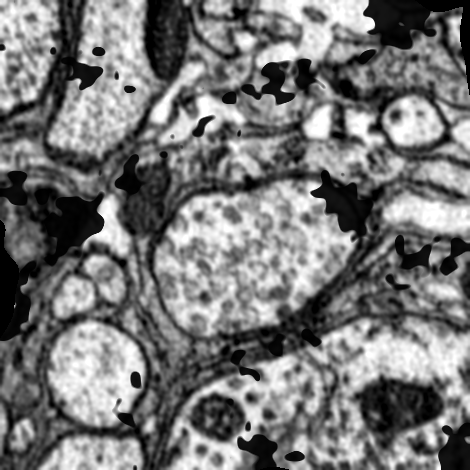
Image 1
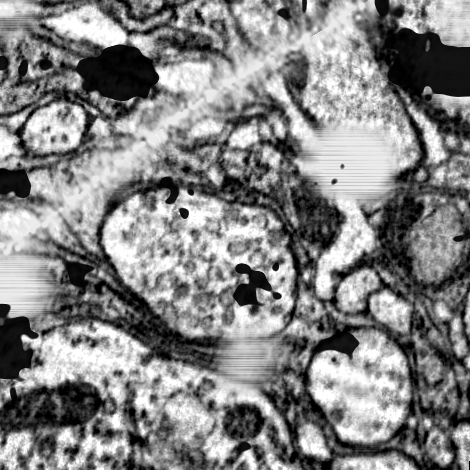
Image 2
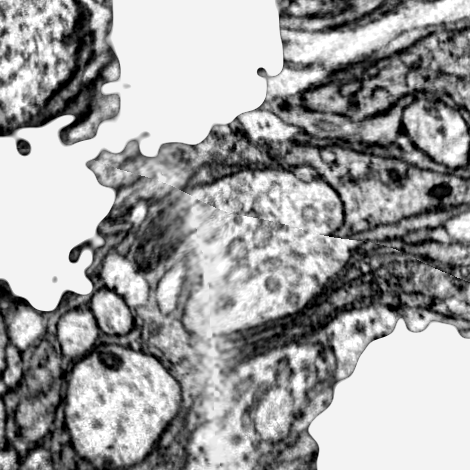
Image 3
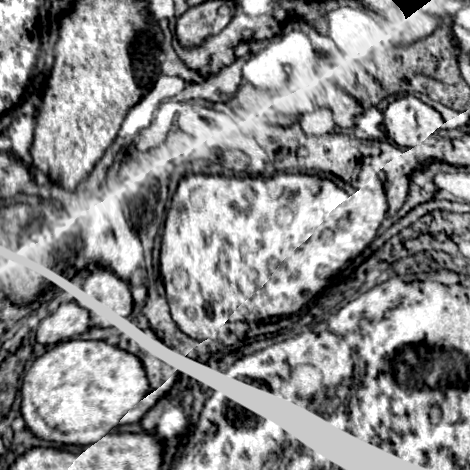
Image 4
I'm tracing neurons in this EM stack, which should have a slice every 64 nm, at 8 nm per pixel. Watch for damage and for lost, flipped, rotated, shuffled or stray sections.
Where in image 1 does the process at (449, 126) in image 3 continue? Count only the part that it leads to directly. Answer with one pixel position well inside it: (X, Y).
(411, 121)

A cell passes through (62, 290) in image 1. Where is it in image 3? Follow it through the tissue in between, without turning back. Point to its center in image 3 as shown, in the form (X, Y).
(77, 328)

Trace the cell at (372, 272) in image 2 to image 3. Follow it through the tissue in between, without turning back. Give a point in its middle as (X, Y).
(114, 317)

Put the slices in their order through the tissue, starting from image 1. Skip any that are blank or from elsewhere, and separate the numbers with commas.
1, 4, 2, 3

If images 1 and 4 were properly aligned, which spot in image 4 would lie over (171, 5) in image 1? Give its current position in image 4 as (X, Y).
(152, 18)

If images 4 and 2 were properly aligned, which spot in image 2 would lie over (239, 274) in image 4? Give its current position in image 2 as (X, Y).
(218, 274)

